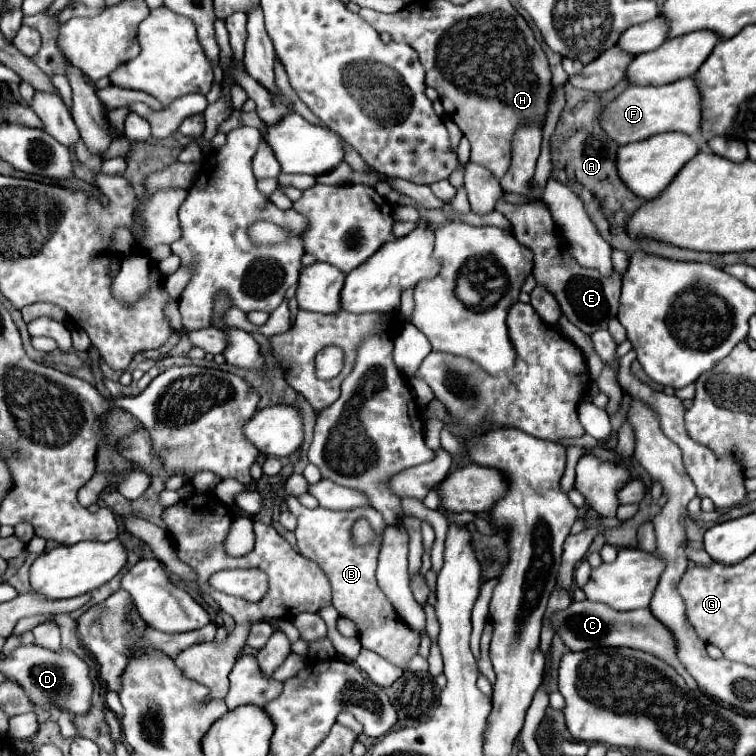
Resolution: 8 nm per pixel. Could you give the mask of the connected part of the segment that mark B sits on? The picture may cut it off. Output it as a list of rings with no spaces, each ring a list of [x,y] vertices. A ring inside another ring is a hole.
[[[285,495],[287,509],[297,517],[299,525],[295,529],[299,553],[303,553],[307,559],[315,561],[325,575],[331,581],[333,587],[333,607],[339,611],[341,617],[355,623],[359,631],[359,641],[365,649],[371,649],[391,663],[405,669],[407,661],[417,653],[419,649],[419,631],[409,627],[395,611],[391,601],[383,595],[375,581],[375,561],[379,557],[381,545],[383,545],[383,533],[387,529],[383,515],[375,511],[373,507],[361,507],[353,511],[334,511],[323,507],[307,509],[301,505],[295,497]],[[355,519],[367,519],[375,531],[375,539],[367,543],[365,547],[355,545],[355,539],[351,539],[351,527],[355,525]]]

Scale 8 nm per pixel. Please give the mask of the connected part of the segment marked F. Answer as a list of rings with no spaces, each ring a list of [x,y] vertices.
[[[691,77],[659,87],[631,85],[617,99],[607,103],[599,119],[603,131],[607,131],[607,135],[611,135],[611,139],[615,139],[615,143],[619,145],[627,145],[631,141],[643,141],[647,137],[669,131],[695,135],[699,131],[699,121],[701,121],[701,103],[699,103],[697,87],[691,81]]]

